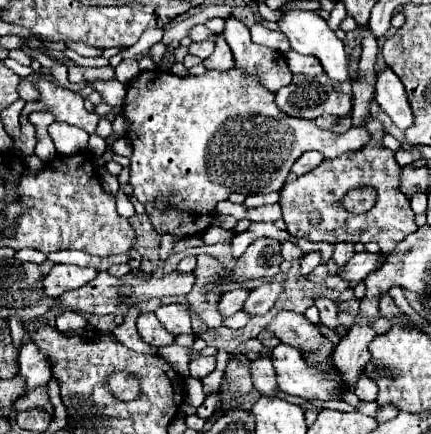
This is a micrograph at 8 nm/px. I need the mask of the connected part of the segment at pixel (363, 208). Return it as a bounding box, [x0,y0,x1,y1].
[343,188,375,214]

